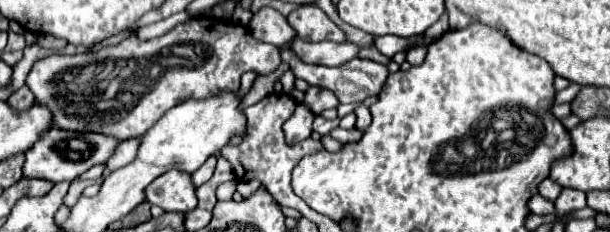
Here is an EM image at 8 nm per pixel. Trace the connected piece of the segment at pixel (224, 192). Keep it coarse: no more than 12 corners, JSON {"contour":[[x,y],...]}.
{"contour":[[237,181],[222,183],[216,191],[219,201],[228,201],[236,193]]}

